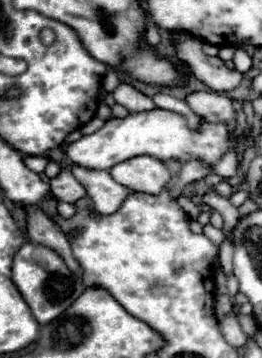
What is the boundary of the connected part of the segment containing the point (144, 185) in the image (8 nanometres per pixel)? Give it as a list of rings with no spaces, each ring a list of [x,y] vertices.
[[[149,155],[132,157],[124,163],[114,165],[110,169],[110,175],[120,185],[126,185],[126,187],[132,187],[132,191],[142,191],[150,195],[158,195],[162,189],[168,187],[172,179],[166,163]]]

